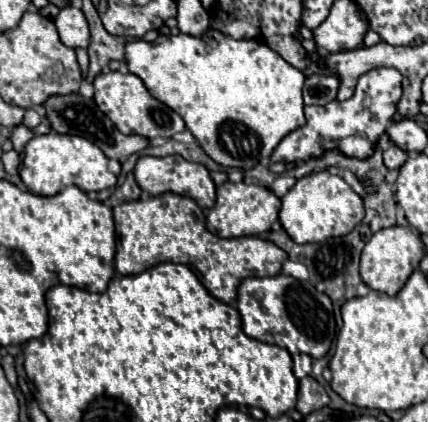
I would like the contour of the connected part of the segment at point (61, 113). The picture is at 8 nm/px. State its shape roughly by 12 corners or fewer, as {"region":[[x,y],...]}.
{"region":[[80,93],[50,97],[46,119],[56,133],[80,135],[106,157],[124,159],[150,145],[122,135]]}

